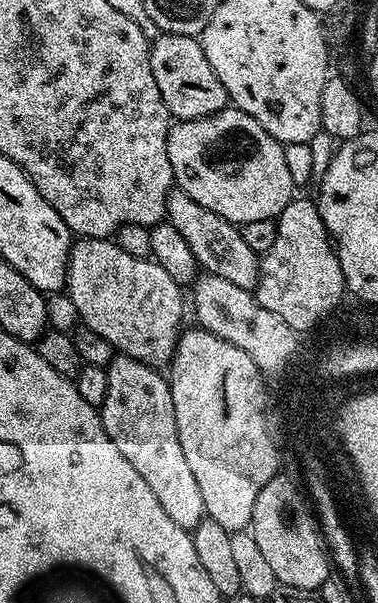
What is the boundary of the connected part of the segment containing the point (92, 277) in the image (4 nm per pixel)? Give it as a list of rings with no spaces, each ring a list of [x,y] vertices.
[[[81,237],[73,243],[69,252],[66,293],[76,305],[83,327],[94,330],[94,334],[102,334],[102,338],[106,338],[117,353],[153,366],[164,366],[171,361],[185,323],[184,292],[153,259],[136,258],[111,239]]]

